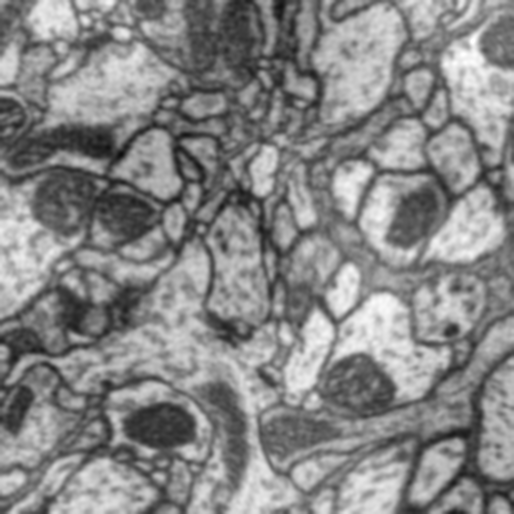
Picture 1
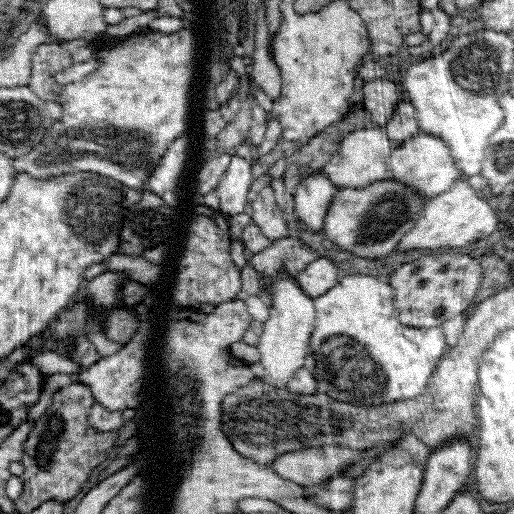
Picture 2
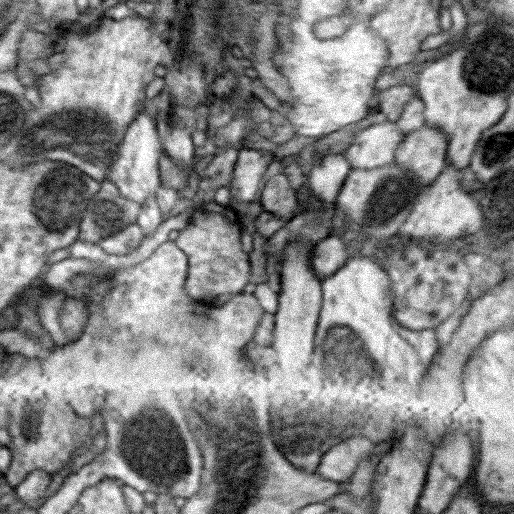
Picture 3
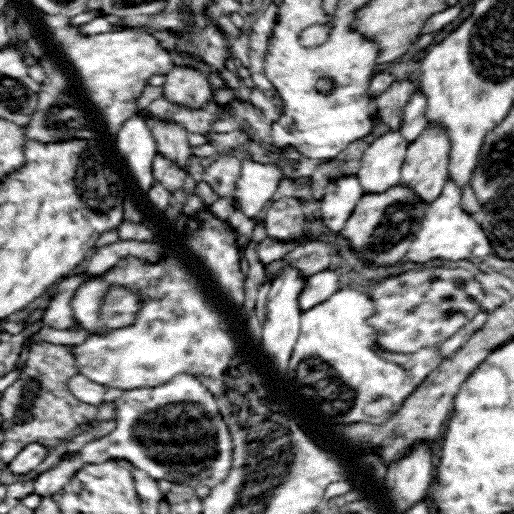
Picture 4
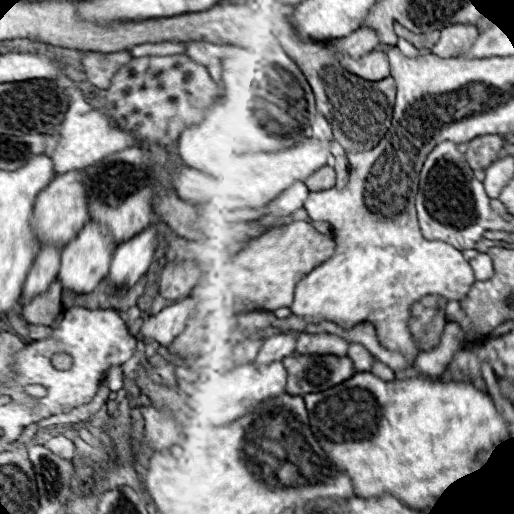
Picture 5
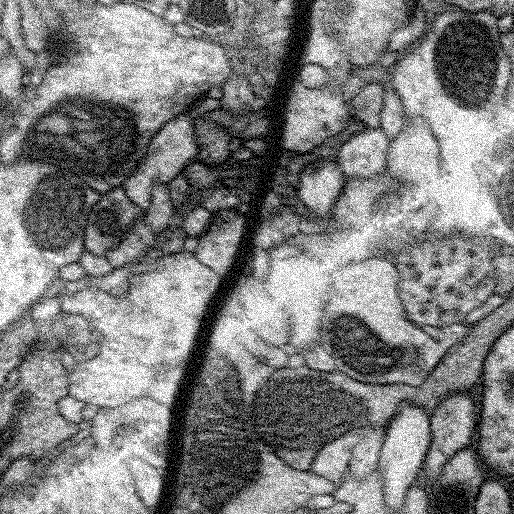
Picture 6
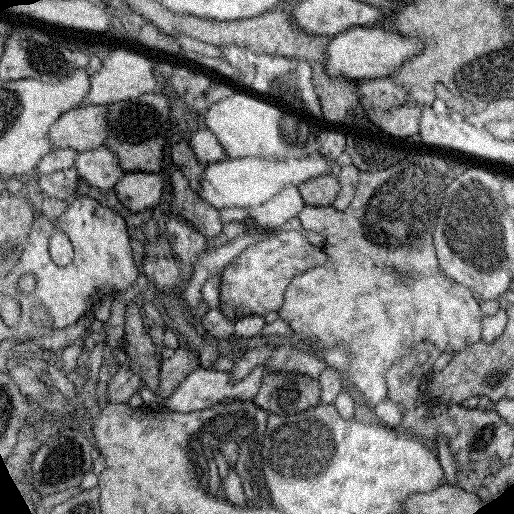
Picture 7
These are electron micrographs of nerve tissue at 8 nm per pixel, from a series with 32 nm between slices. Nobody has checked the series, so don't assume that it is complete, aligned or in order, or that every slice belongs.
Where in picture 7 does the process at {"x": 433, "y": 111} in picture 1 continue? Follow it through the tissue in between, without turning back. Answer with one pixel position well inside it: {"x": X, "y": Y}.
{"x": 50, "y": 162}

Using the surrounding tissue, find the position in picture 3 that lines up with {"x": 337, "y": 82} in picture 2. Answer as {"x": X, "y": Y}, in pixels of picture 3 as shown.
{"x": 356, "y": 93}

